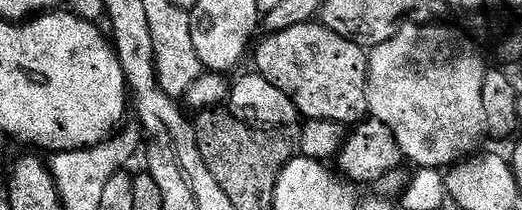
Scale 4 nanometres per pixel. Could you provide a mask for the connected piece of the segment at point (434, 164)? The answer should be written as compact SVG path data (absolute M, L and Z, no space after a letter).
M411 25L402 28L397 35L390 37L390 41L382 41L382 45L371 48L368 57L368 110L371 118L382 121L382 125L386 125L386 129L390 129L390 133L394 133L394 137L398 141L400 151L404 154L405 160L410 164L416 163L417 168L437 168L447 169L460 162L461 159L469 158L477 150L476 147L480 143L480 138L485 138L486 128L486 109L482 99L482 83L484 81L484 73L486 64L480 60L480 55L459 35L459 30L451 31L445 25L433 25L431 27L413 27Z

